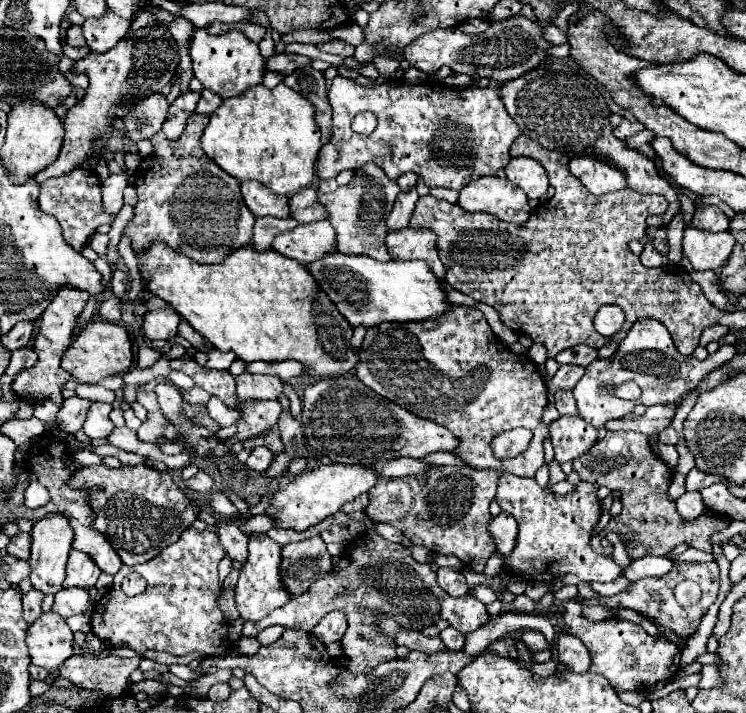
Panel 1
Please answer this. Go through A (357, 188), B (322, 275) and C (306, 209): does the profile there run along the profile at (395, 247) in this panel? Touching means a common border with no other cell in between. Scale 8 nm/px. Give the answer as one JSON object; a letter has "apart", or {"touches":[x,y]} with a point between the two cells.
{"A":{"touches":[386,246]},"B":{"touches":[420,260]},"C":"apart"}

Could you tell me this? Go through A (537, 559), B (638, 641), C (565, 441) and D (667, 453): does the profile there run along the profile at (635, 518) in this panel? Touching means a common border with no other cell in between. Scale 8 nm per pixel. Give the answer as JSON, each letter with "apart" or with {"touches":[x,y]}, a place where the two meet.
{"A":{"touches":[590,482]},"B":"apart","C":{"touches":[586,451]},"D":{"touches":[665,464]}}

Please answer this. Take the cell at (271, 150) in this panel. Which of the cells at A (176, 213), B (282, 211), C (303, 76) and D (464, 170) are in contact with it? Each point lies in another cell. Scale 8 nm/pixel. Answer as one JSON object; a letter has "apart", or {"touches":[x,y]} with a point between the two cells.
{"A":{"touches":[211,158]},"B":{"touches":[265,186]},"C":{"touches":[312,104]},"D":{"touches":[316,159]}}

